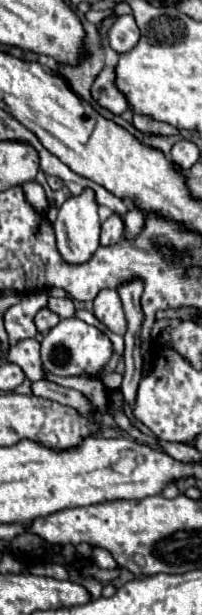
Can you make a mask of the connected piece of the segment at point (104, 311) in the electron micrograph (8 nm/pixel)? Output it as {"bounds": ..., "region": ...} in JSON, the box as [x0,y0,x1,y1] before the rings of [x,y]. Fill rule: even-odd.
{"bounds":[93,289,127,335],"region":[[[101,289],[93,301],[93,315],[103,323],[109,331],[117,335],[125,335],[127,321],[123,313],[123,305],[119,293],[115,289]]]}

